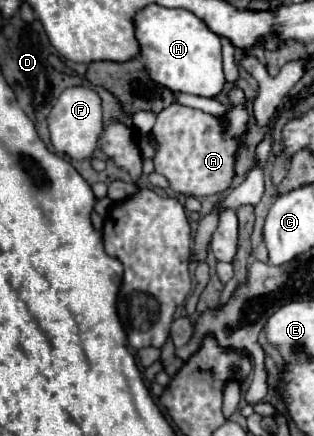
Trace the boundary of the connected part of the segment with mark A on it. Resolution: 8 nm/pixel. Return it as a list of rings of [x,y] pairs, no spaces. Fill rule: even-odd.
[[[233,87],[229,91],[229,105],[227,105],[227,113],[223,113],[223,117],[215,117],[209,113],[203,113],[199,109],[191,109],[191,107],[183,107],[179,103],[169,105],[167,109],[163,109],[157,117],[157,123],[153,127],[153,137],[157,141],[157,151],[153,157],[155,163],[155,171],[161,173],[167,181],[169,187],[175,193],[183,193],[183,195],[215,195],[215,193],[223,193],[225,189],[231,187],[233,177],[235,177],[235,155],[241,147],[241,135],[247,131],[247,121],[249,121],[249,111],[247,111],[247,99],[243,89]]]

